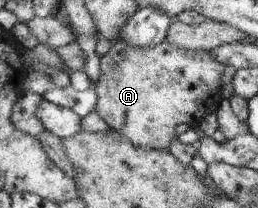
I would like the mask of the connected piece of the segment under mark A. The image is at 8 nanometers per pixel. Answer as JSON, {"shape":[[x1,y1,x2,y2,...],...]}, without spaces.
{"shape":[[119,40,112,42,112,47,109,52,100,58,100,77,97,84,96,95,98,101,96,102,96,112,101,118,108,124,111,129,121,131,135,146,139,147,151,147,152,149,168,149,169,143,177,136,175,135,175,127,178,124,187,123,191,126,199,126,200,122,209,114,209,112,215,112,215,108,219,106,221,102,221,76,223,76,223,70,225,65,221,61,218,61,211,51,188,51,175,48,171,43,166,40,161,44,158,44,153,48,141,48,122,43]]}

